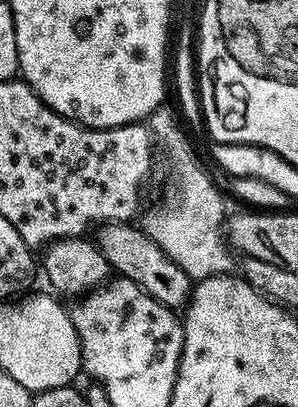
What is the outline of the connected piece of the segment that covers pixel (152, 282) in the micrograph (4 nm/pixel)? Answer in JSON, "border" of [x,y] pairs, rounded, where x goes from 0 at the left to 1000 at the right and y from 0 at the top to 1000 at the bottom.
{"border":[[[356,545],[319,575],[315,592],[342,629],[356,629],[366,656],[399,681],[433,683],[550,752],[604,757],[628,744],[651,700],[648,686],[631,683],[624,668],[611,668],[611,658],[597,658],[597,649],[584,649],[584,639],[544,619],[544,609],[530,609],[530,600],[517,600],[517,590],[466,553],[443,545]]]}

